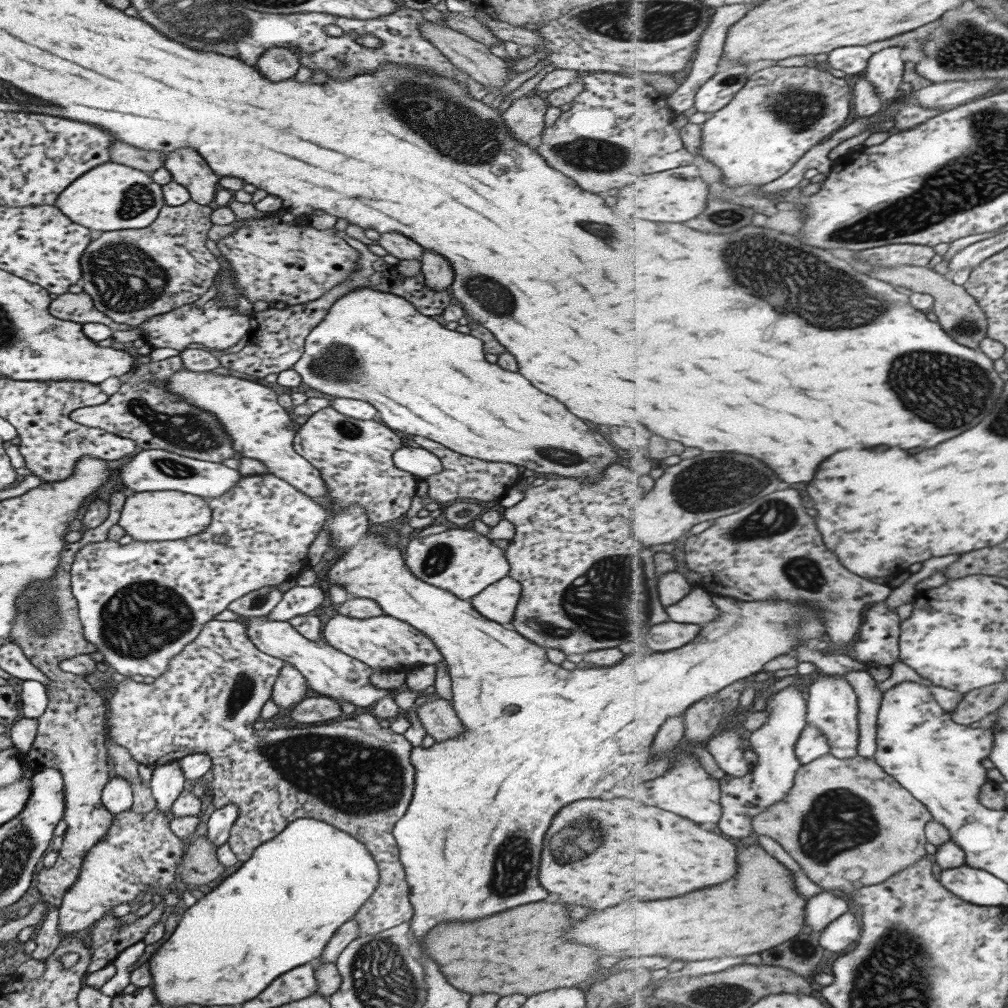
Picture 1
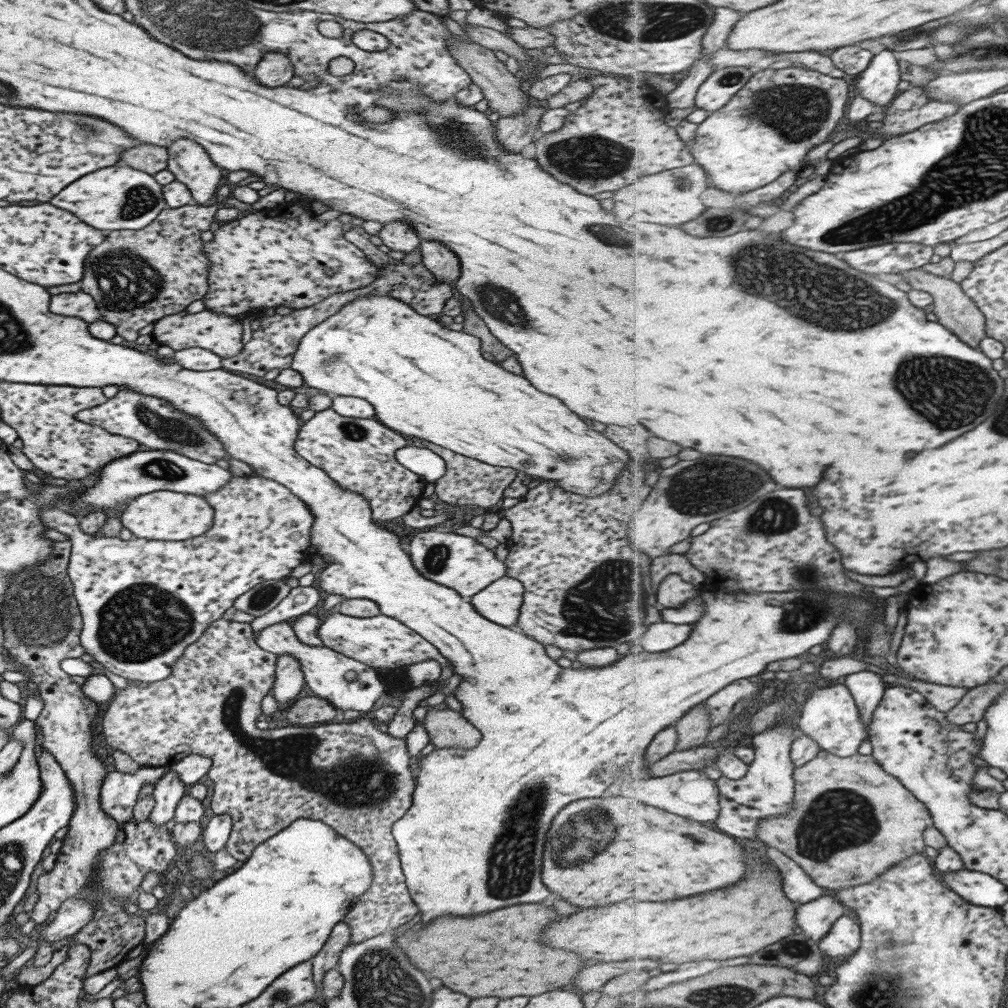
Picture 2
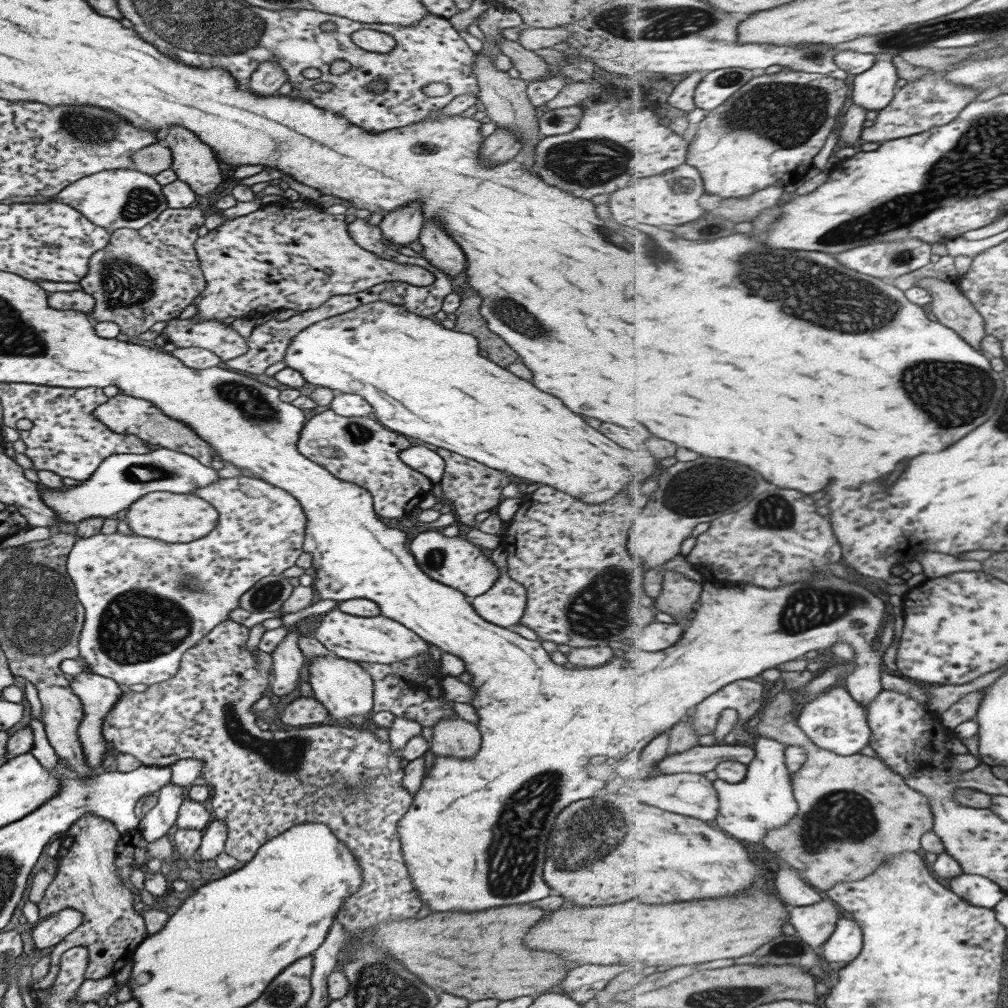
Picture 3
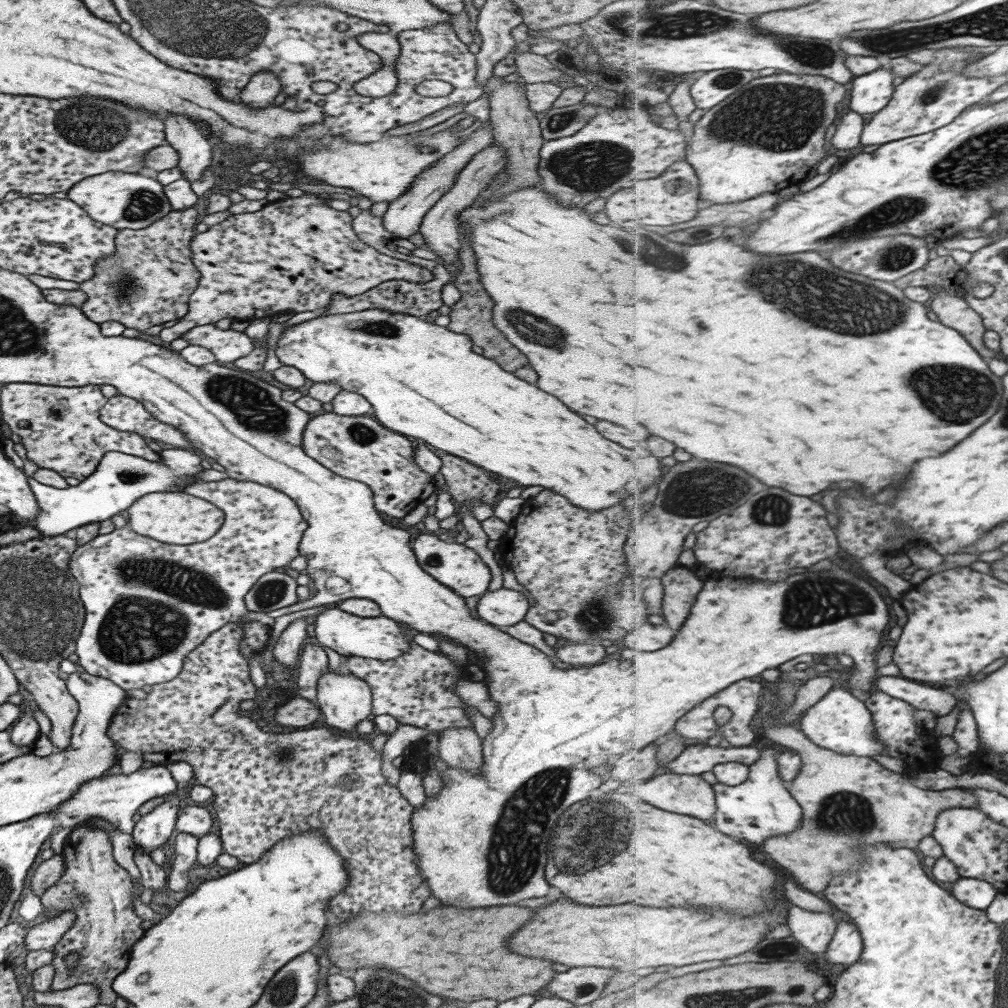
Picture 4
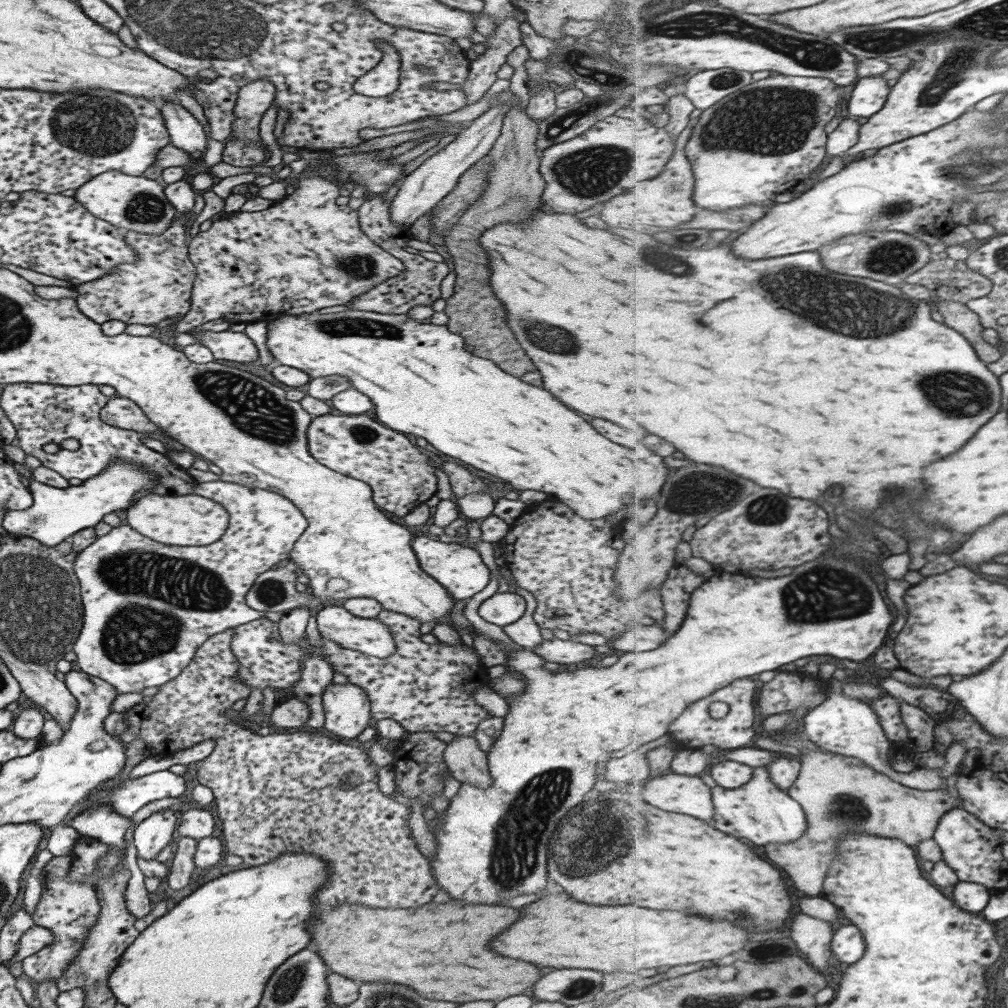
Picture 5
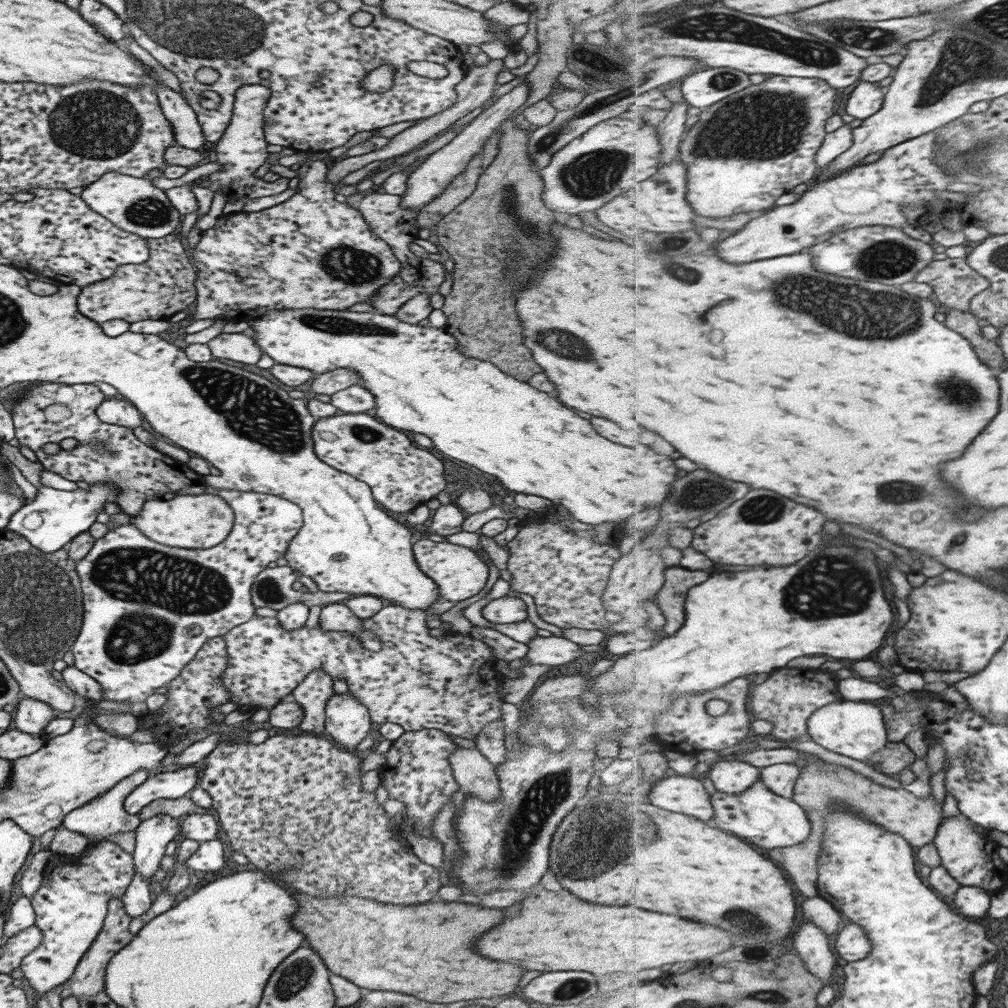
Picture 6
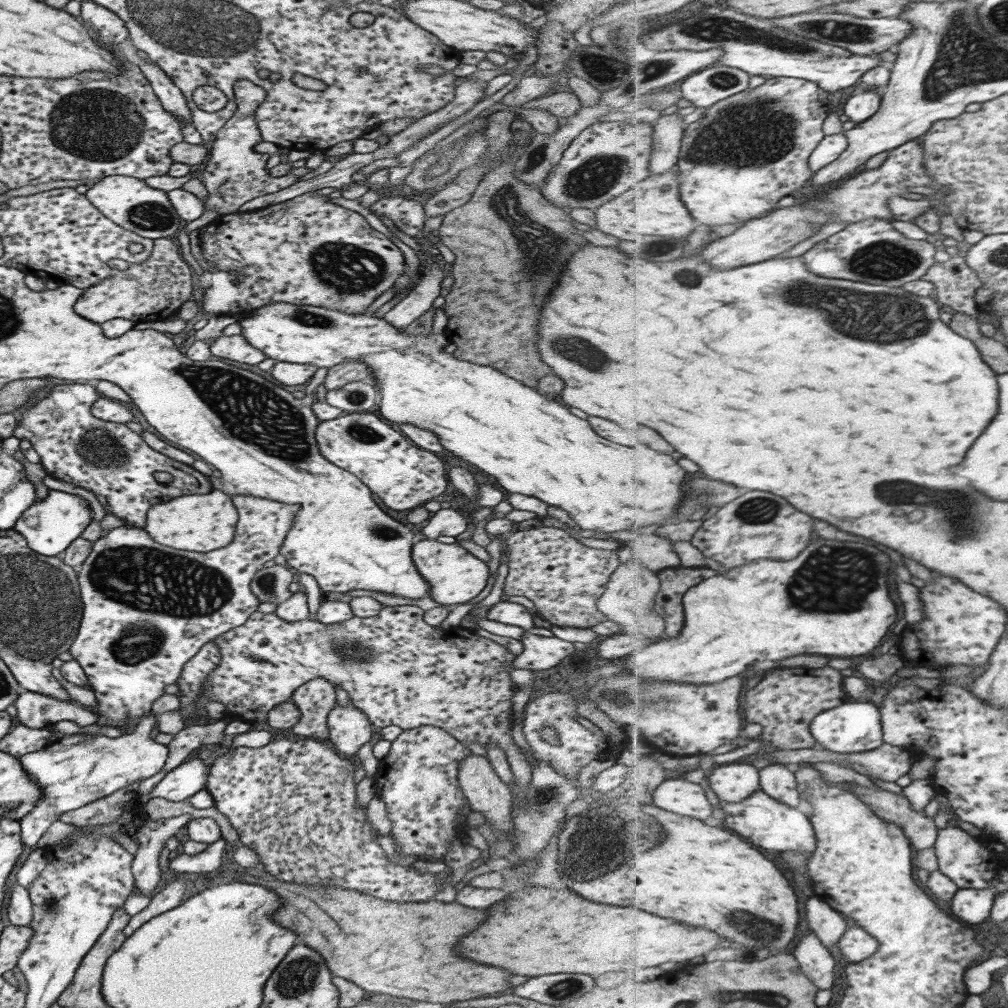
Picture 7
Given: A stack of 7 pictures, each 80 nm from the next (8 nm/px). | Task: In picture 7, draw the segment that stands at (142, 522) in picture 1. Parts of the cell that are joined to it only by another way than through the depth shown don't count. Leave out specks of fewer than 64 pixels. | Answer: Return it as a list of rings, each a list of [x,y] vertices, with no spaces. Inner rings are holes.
[[[212,490],[208,494],[189,494],[179,496],[163,504],[151,506],[147,510],[143,530],[159,544],[171,546],[177,550],[189,552],[209,552],[225,546],[234,537],[234,528],[238,519],[230,496],[219,490]]]

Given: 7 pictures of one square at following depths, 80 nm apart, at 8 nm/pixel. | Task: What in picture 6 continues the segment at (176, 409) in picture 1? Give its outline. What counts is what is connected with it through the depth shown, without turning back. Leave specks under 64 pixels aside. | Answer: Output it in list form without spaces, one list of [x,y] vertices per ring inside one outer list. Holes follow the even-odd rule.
[[[122,399],[103,400],[96,408],[96,418],[104,424],[126,427],[129,430],[141,427],[141,416],[136,408]]]

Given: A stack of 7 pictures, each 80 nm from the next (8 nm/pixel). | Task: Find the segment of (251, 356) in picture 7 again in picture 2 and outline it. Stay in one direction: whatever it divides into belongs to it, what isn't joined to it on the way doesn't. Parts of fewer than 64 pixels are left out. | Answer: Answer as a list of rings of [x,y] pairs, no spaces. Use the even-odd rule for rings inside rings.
[[[183,309],[175,314],[158,318],[153,323],[150,336],[153,346],[169,346],[173,351],[181,351],[191,347],[199,347],[210,351],[219,358],[231,358],[241,352],[241,323],[235,316],[219,314],[212,310],[203,309],[200,312],[189,314]]]

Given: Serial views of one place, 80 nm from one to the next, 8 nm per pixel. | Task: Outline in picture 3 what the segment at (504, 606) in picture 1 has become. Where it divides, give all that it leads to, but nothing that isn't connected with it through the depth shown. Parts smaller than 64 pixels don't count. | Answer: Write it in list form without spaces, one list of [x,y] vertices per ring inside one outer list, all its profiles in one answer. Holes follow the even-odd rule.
[[[500,545],[491,551],[489,558],[497,566],[499,576],[490,589],[468,601],[483,620],[508,629],[518,624],[523,614],[526,592],[518,582],[507,576],[506,557],[507,552]]]

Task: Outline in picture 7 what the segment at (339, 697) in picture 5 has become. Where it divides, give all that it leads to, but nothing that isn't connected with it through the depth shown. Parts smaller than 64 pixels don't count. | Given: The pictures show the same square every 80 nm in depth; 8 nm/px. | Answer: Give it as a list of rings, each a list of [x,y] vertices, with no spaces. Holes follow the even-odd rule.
[[[335,703],[326,716],[327,742],[341,755],[353,756],[365,742],[376,738],[372,724],[353,705],[340,706]]]

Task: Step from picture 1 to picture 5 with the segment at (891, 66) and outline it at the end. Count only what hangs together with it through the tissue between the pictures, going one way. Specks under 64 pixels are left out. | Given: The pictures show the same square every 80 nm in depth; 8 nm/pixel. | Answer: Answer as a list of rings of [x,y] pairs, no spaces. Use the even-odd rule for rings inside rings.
[[[885,75],[859,78],[848,100],[848,114],[869,119],[885,106],[891,91]]]

